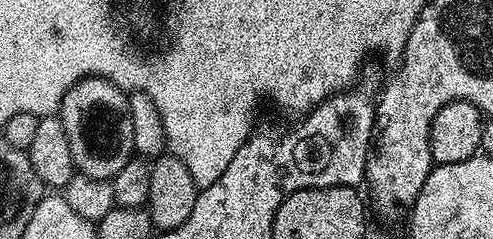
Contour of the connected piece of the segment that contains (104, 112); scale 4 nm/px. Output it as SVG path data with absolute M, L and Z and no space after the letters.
M89 75L78 81L68 90L66 97L62 97L58 117L62 121L62 129L66 129L70 157L74 157L79 174L111 181L121 171L122 165L134 158L134 124L130 121L128 95L109 79Z

